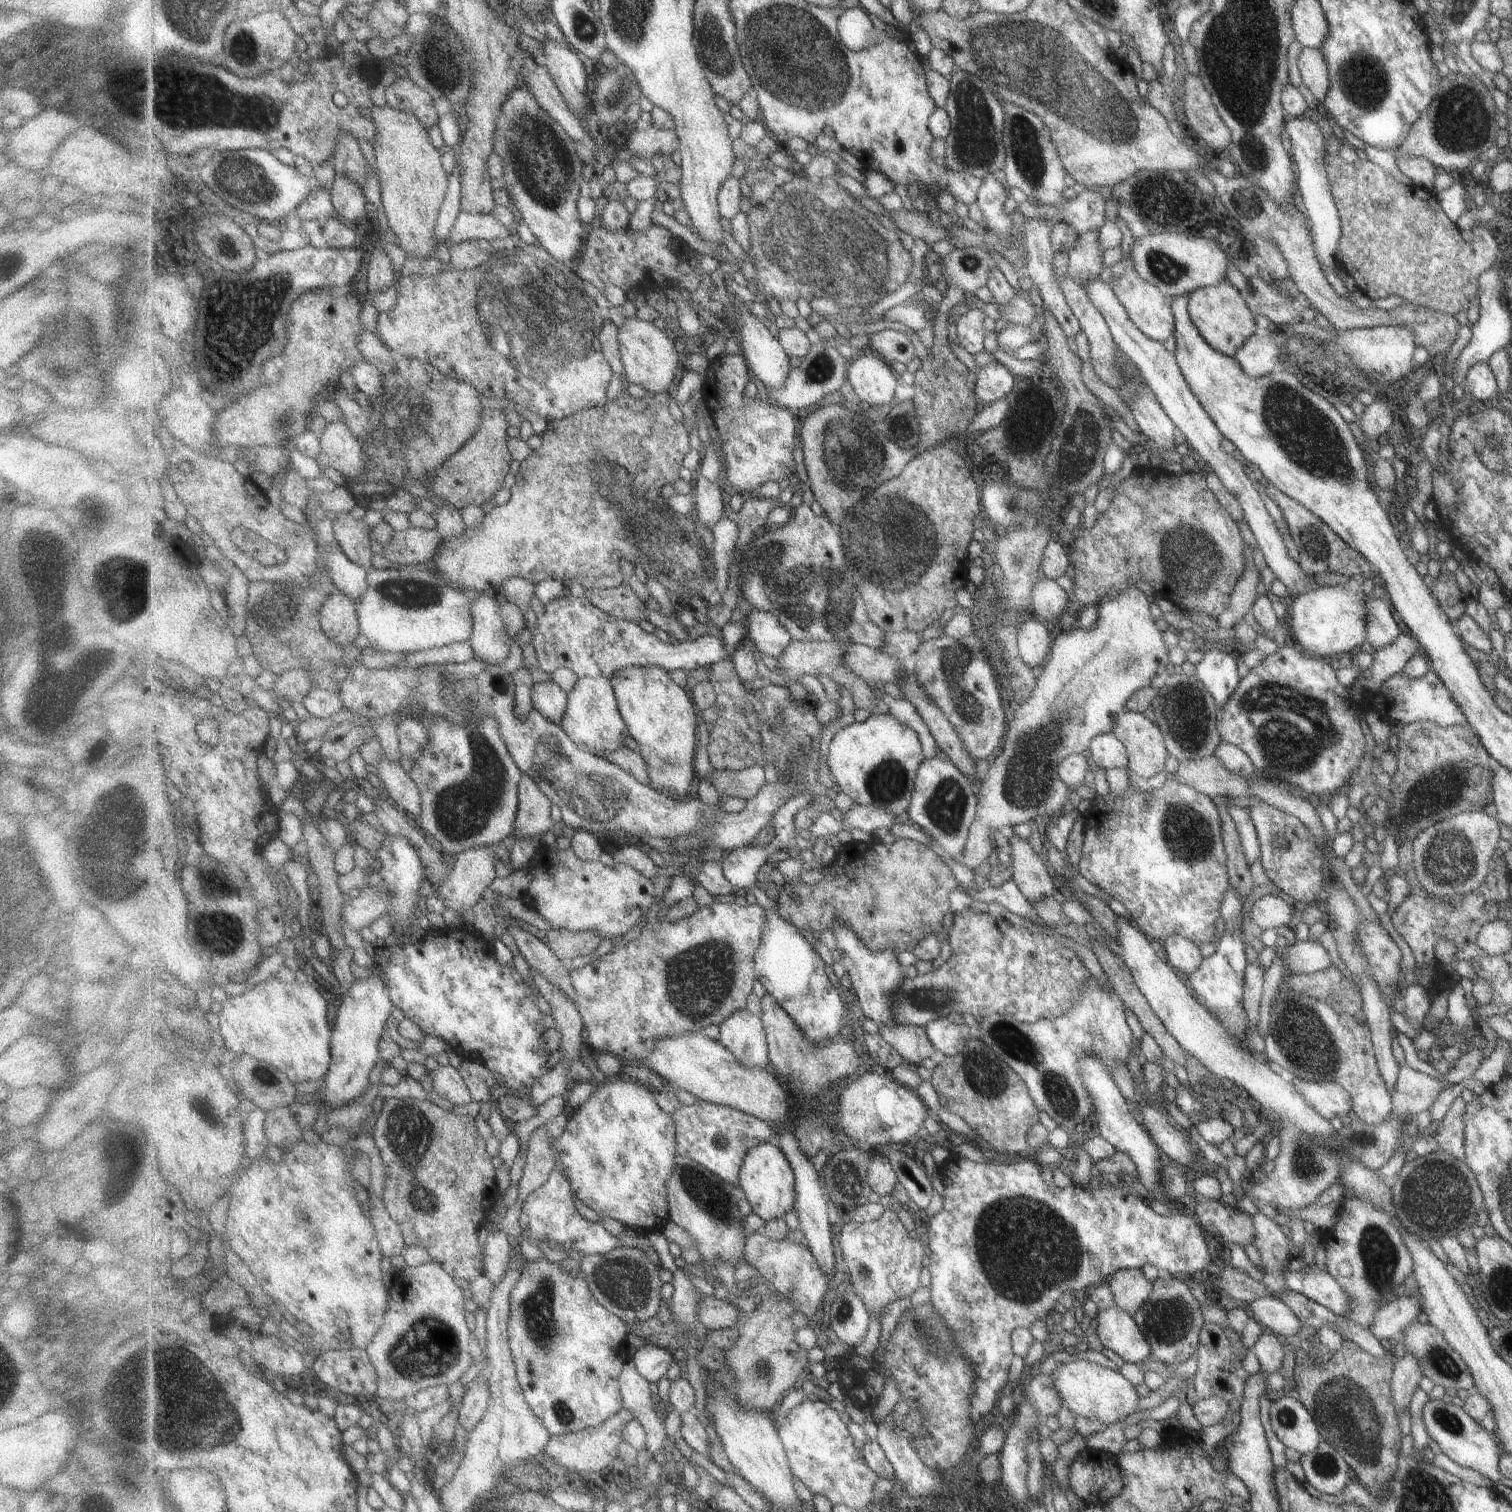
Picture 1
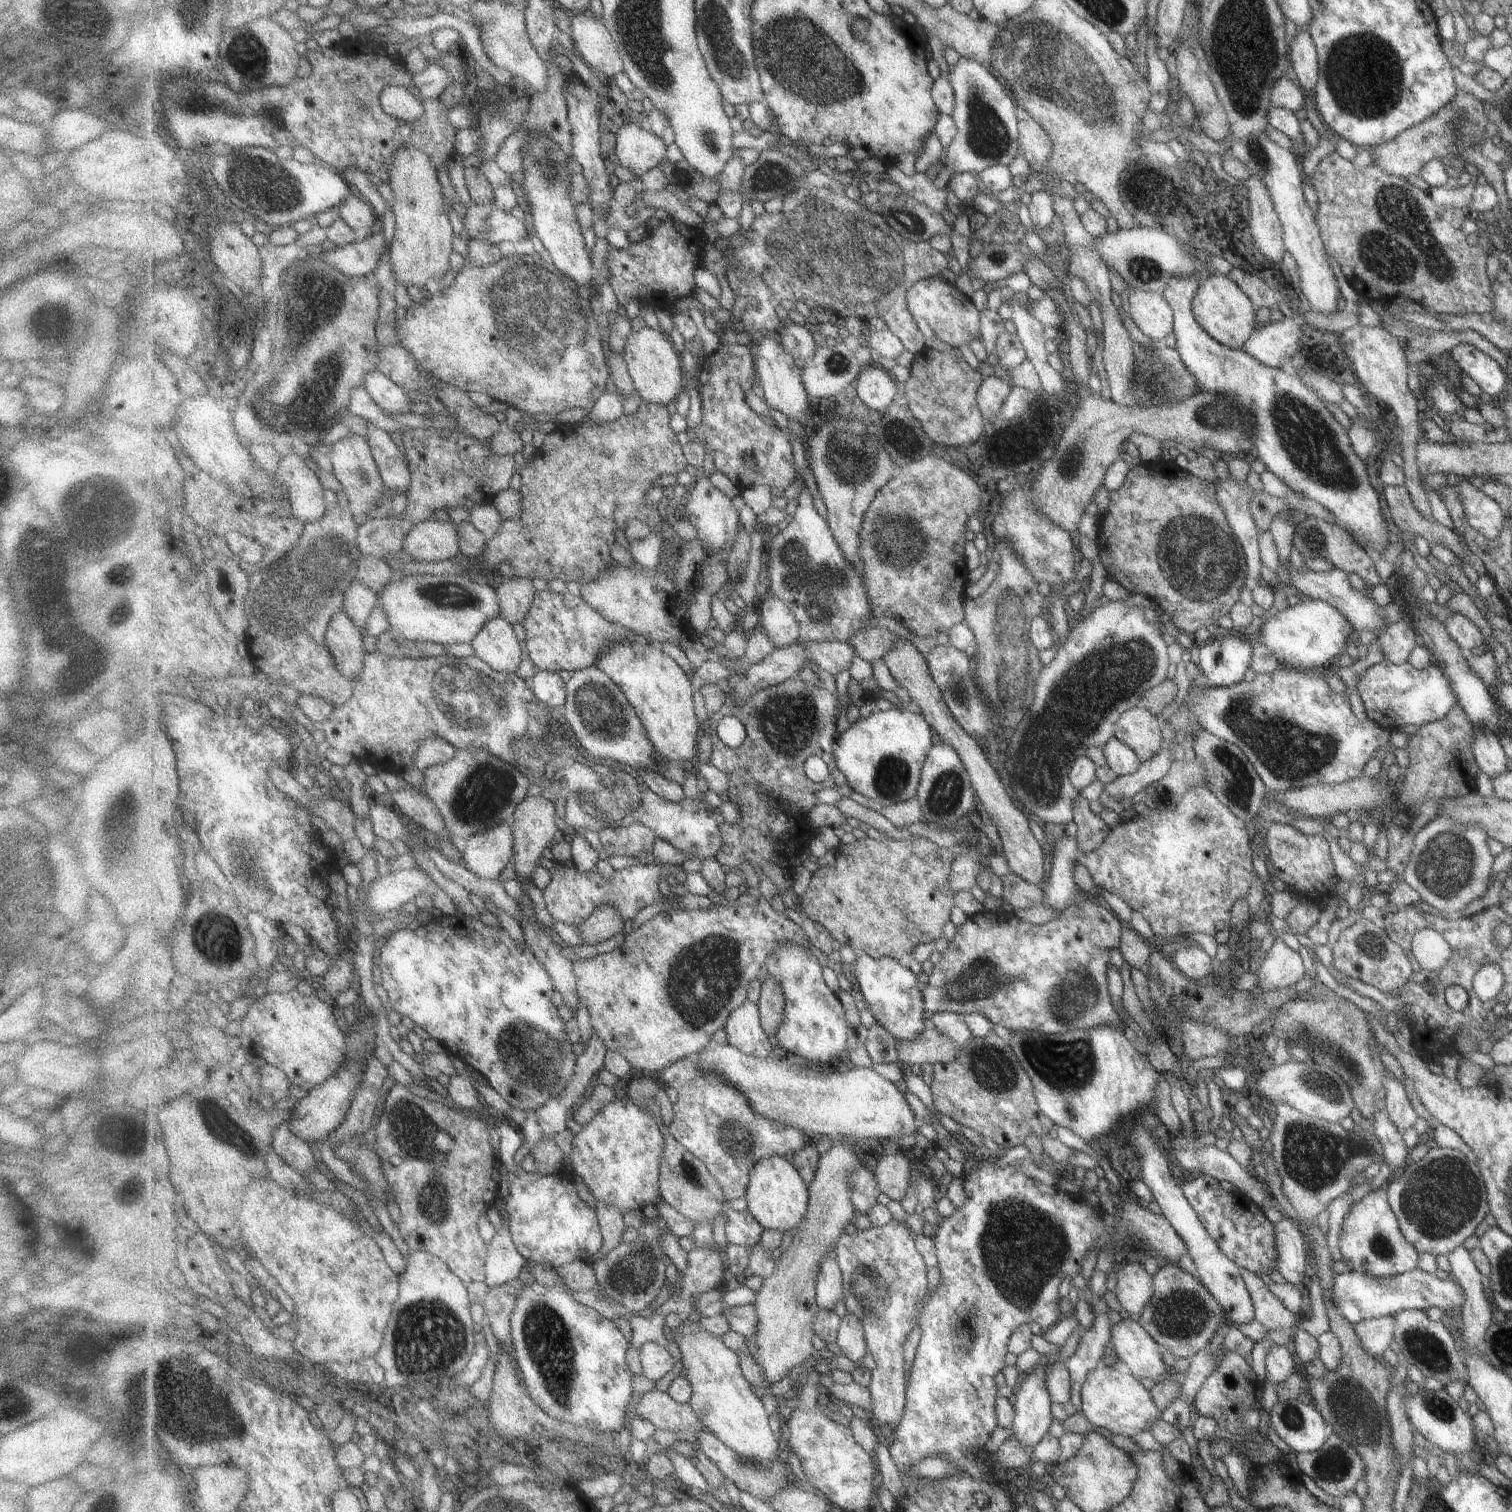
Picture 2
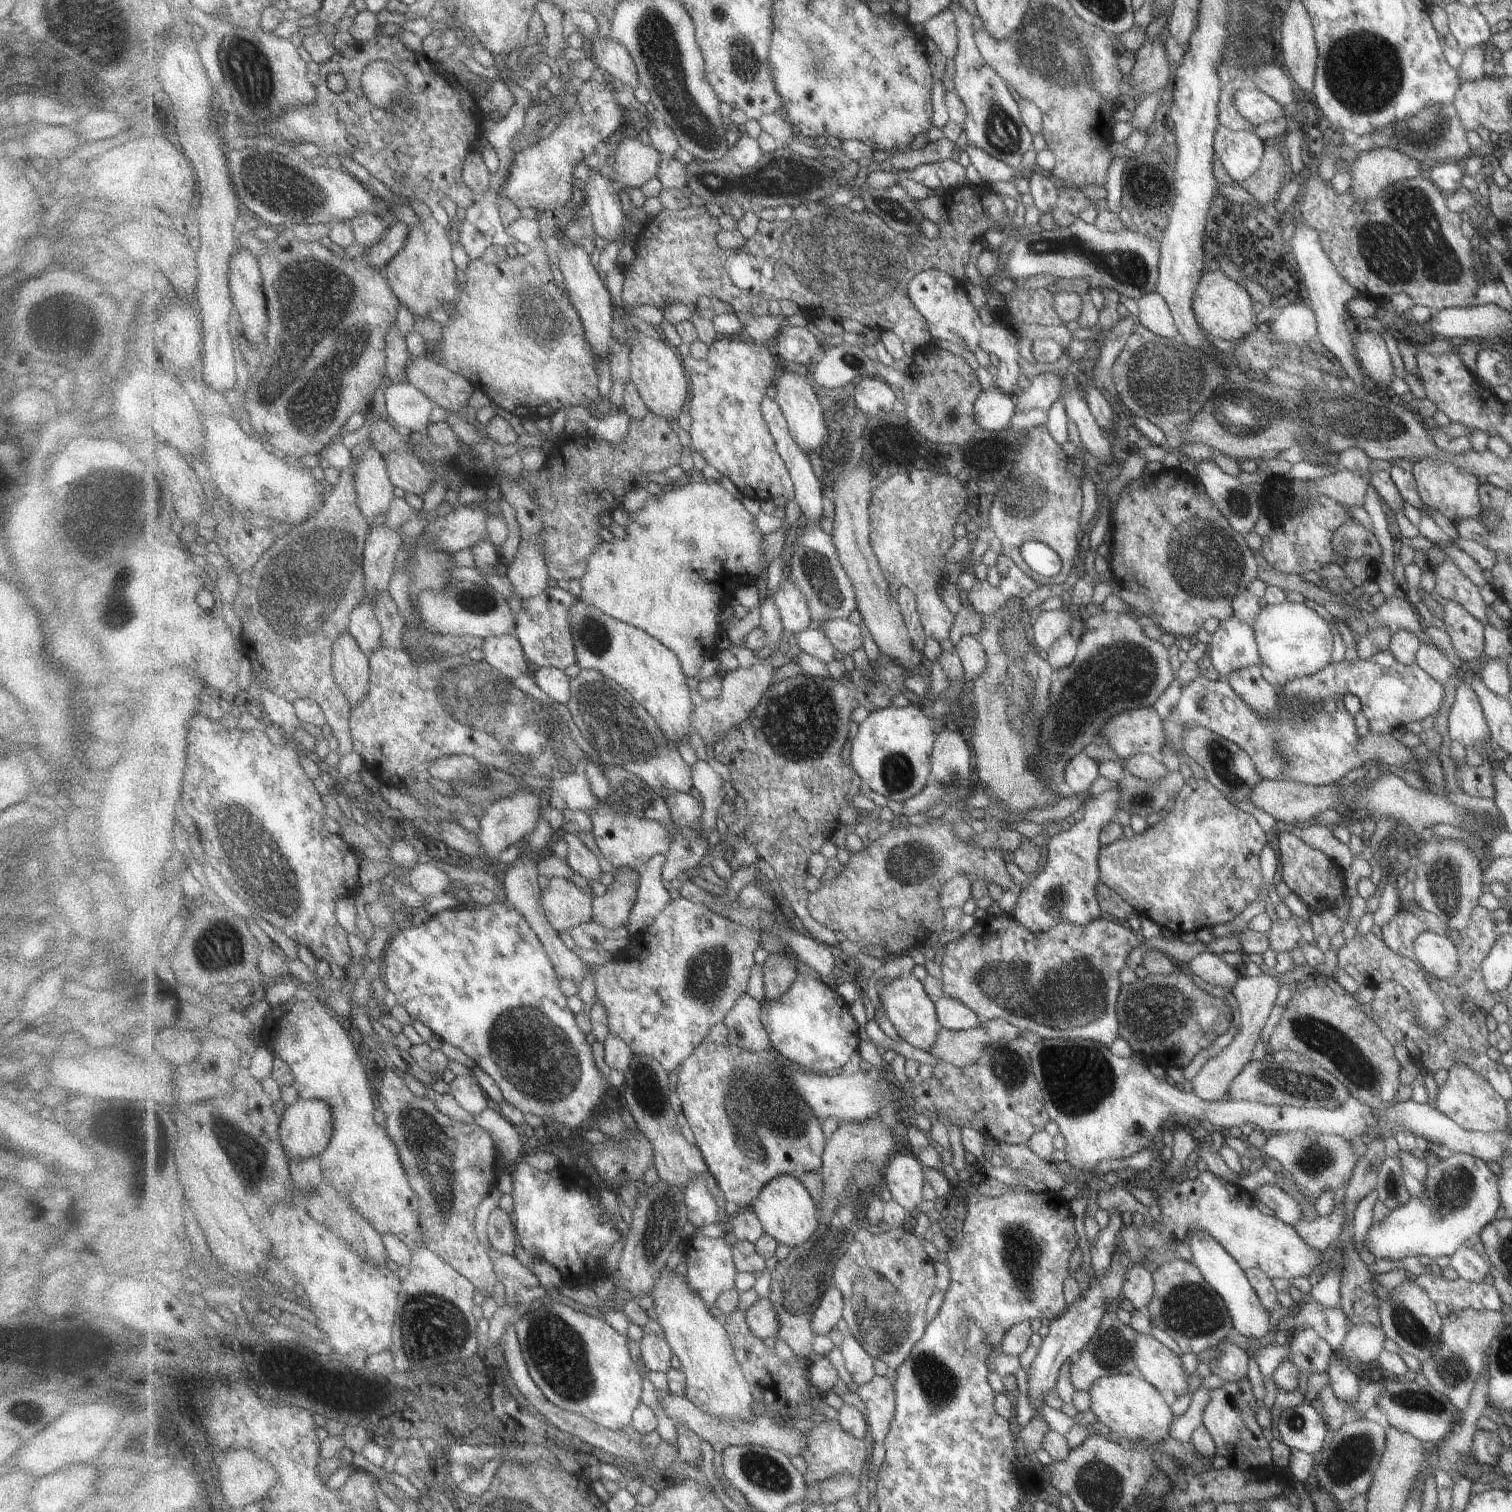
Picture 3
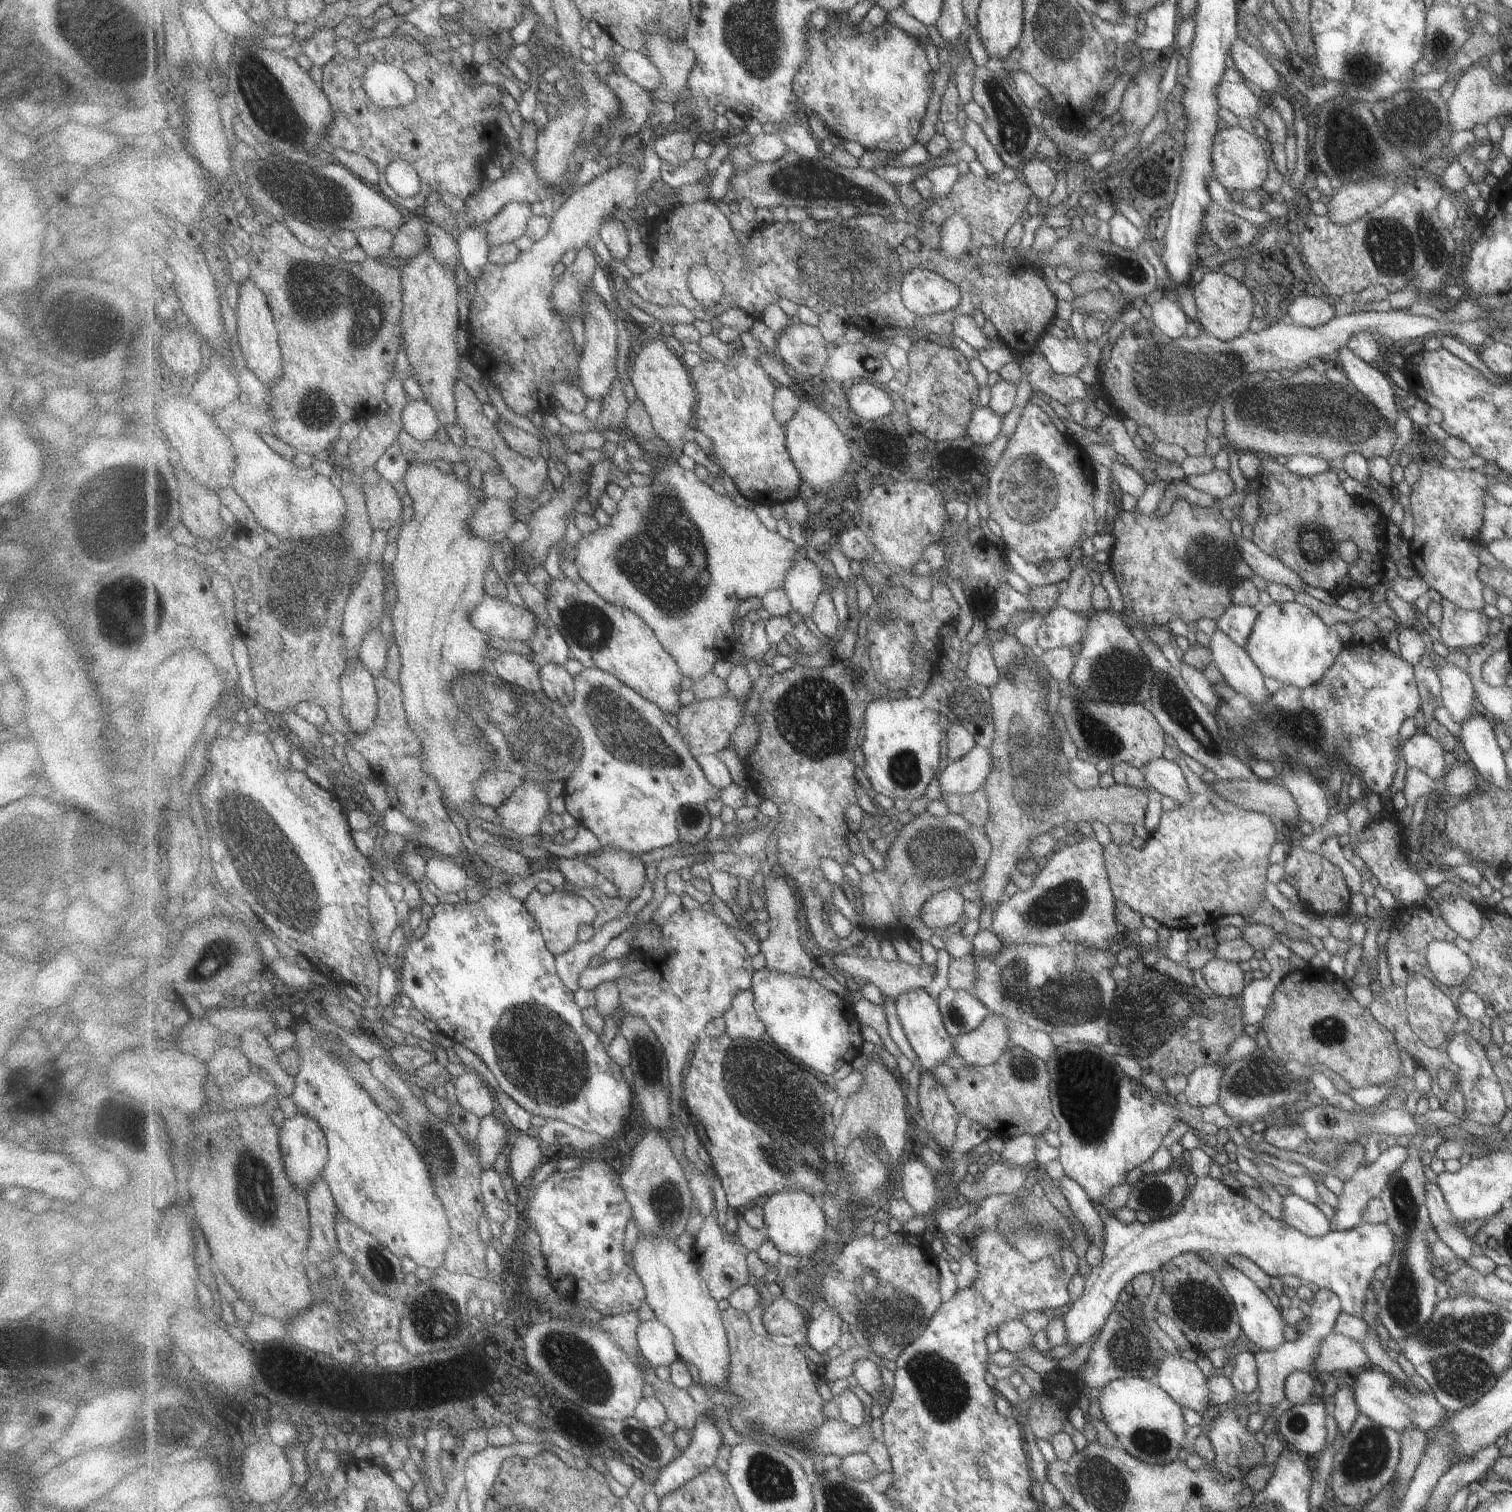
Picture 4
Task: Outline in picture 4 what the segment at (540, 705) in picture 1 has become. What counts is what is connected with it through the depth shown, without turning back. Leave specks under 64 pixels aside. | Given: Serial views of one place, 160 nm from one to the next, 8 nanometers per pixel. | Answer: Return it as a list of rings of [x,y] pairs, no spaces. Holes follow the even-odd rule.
[[[540,664],[540,677],[543,691],[551,700],[565,708],[574,702],[575,678],[567,672],[565,666]]]

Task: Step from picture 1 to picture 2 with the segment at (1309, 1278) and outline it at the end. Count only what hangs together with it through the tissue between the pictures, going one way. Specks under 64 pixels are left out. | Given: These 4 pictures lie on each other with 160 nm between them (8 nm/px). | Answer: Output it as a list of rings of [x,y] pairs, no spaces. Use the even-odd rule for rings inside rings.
[[[1415,1268],[1405,1273],[1395,1274],[1389,1278],[1369,1278],[1357,1272],[1343,1272],[1335,1274],[1329,1294],[1322,1294],[1323,1301],[1331,1302],[1339,1317],[1353,1324],[1364,1319],[1379,1318],[1379,1316],[1393,1315],[1401,1310],[1426,1310],[1430,1307],[1460,1308],[1463,1305],[1461,1288],[1453,1280],[1438,1280],[1431,1273],[1425,1273]]]

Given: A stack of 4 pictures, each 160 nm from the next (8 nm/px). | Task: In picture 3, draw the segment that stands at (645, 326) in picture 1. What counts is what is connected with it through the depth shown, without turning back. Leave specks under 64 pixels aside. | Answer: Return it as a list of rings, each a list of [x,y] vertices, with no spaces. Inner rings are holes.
[[[641,335],[630,345],[630,378],[637,384],[639,393],[650,412],[661,414],[667,419],[673,414],[679,414],[689,398],[689,380],[685,376],[685,367],[675,348],[667,342],[650,336]]]

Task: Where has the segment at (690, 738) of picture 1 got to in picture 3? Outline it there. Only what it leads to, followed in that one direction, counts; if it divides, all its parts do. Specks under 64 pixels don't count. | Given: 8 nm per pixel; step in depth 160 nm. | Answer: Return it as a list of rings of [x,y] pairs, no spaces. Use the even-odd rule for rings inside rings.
[[[577,599],[571,606],[569,620],[573,630],[577,663],[582,669],[599,670],[623,686],[638,703],[639,709],[642,708],[651,715],[659,724],[659,728],[665,732],[667,740],[671,740],[675,746],[682,736],[687,736],[689,740],[695,705],[691,702],[688,677],[678,655],[647,632],[611,618],[599,608],[587,606],[583,600]]]

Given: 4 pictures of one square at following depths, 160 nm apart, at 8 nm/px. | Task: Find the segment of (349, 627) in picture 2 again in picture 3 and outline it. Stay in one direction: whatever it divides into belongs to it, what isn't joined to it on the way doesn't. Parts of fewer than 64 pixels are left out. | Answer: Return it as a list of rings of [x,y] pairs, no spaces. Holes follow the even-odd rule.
[[[350,632],[339,637],[333,649],[335,680],[356,707],[370,692],[370,660]]]

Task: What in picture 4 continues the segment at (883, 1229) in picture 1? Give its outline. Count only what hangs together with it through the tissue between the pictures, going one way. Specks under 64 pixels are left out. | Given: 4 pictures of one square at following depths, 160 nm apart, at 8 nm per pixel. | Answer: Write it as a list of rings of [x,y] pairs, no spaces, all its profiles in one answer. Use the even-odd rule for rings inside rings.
[[[889,1232],[885,1238],[875,1238],[875,1234],[863,1234],[861,1238],[857,1240],[851,1240],[843,1252],[840,1254],[838,1260],[831,1265],[829,1270],[825,1271],[825,1278],[823,1278],[823,1289],[820,1308],[833,1308],[835,1312],[841,1314],[841,1319],[850,1327],[850,1332],[855,1336],[854,1346],[865,1346],[865,1348],[871,1348],[871,1352],[874,1353],[874,1357],[878,1359],[885,1359],[888,1361],[896,1362],[904,1351],[914,1342],[918,1341],[922,1337],[923,1332],[927,1329],[929,1322],[933,1314],[938,1313],[939,1308],[944,1304],[941,1300],[941,1294],[939,1294],[939,1254],[937,1243],[929,1243],[925,1241],[923,1235],[914,1235],[913,1233],[901,1232]]]

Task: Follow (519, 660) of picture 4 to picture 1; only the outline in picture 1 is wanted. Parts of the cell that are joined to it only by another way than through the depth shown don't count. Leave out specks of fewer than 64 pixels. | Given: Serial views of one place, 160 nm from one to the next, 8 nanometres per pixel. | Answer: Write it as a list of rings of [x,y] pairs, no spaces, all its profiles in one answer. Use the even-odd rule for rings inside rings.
[[[483,592],[476,593],[471,616],[474,618],[474,633],[470,644],[475,657],[491,665],[503,663],[511,655],[514,638],[507,636],[498,602]]]

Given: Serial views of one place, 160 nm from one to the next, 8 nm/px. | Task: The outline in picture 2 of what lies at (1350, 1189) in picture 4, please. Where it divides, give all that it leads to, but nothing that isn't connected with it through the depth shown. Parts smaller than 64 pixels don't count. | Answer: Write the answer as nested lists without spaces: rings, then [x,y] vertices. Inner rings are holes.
[[[1283,1216],[1273,1224],[1275,1242],[1275,1269],[1291,1285],[1304,1287],[1307,1281],[1307,1245],[1301,1231]]]

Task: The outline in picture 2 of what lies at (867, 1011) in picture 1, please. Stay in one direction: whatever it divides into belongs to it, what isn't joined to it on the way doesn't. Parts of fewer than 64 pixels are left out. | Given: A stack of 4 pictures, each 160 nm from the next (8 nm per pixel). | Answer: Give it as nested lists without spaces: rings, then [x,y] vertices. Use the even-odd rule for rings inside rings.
[[[857,953],[852,963],[856,979],[866,1001],[866,1007],[873,1012],[875,1020],[887,1028],[896,1039],[913,1040],[925,1030],[927,1016],[923,1002],[923,986],[919,984],[917,974],[905,968],[891,956],[872,958],[864,953]]]

